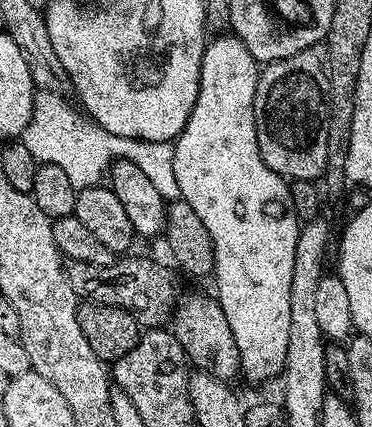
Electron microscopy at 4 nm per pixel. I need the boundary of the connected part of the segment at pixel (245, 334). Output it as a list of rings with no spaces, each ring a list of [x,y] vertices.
[[[216,35],[204,46],[202,55],[202,71],[200,72],[200,90],[198,99],[194,103],[194,111],[186,123],[186,127],[176,138],[174,144],[174,179],[178,179],[180,197],[194,207],[198,219],[202,219],[206,231],[210,231],[210,239],[214,239],[214,282],[216,281],[215,296],[220,302],[222,311],[226,311],[226,320],[230,322],[230,331],[234,331],[234,339],[238,343],[240,352],[240,368],[243,376],[248,376],[252,381],[268,381],[271,377],[279,378],[284,371],[286,359],[286,347],[290,343],[290,287],[294,279],[294,255],[298,247],[298,235],[302,224],[296,216],[294,203],[291,199],[289,182],[280,177],[262,159],[258,151],[258,139],[256,138],[256,116],[254,115],[254,95],[256,94],[256,78],[258,76],[258,63],[250,55],[250,51],[240,42],[235,35]]]

